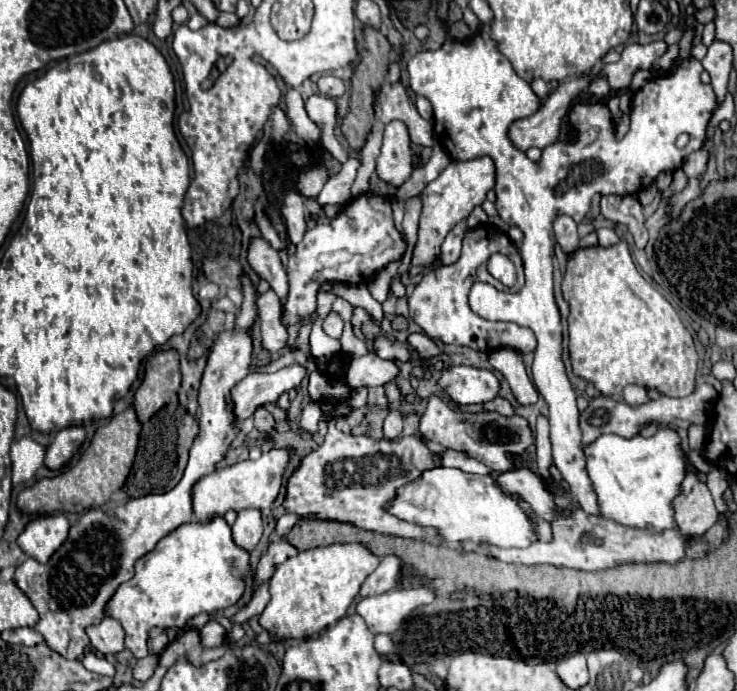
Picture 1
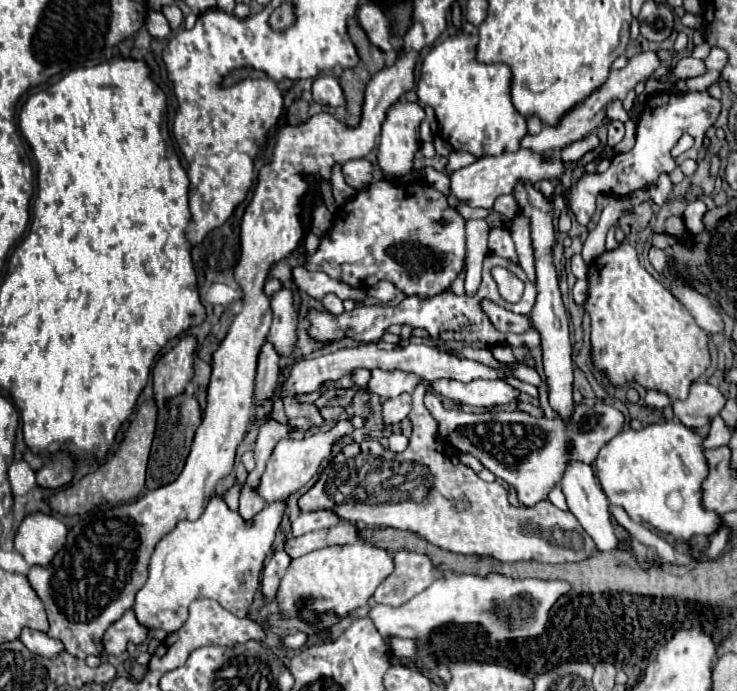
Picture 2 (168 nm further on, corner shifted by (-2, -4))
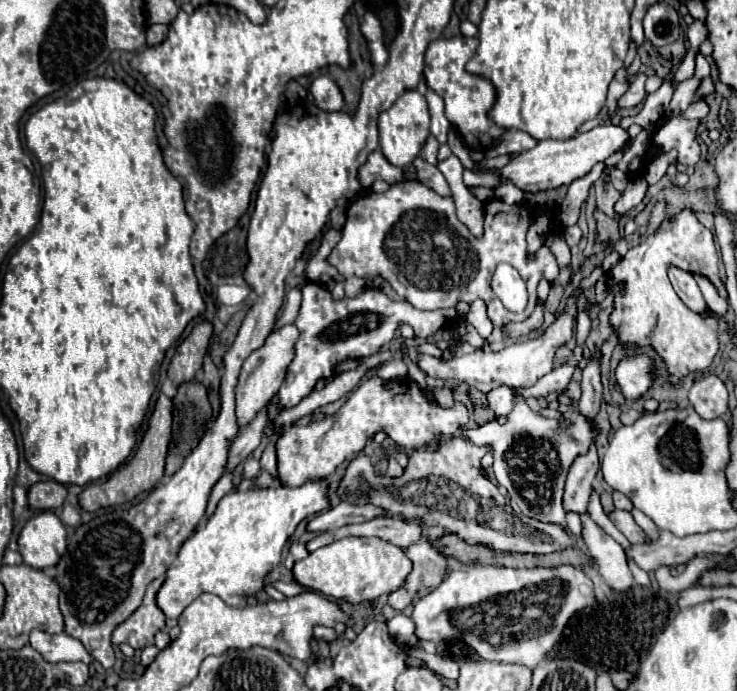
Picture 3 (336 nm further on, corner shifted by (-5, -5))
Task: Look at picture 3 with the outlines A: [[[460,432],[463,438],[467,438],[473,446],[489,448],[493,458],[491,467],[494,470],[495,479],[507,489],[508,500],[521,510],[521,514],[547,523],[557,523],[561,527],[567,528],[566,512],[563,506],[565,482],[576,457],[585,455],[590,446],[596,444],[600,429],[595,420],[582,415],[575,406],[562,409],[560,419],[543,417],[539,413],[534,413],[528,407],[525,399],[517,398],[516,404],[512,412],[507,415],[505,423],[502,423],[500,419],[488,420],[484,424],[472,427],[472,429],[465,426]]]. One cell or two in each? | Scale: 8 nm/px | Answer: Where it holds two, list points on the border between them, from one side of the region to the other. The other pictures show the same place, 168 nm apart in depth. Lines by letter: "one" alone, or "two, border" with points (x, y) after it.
A: one

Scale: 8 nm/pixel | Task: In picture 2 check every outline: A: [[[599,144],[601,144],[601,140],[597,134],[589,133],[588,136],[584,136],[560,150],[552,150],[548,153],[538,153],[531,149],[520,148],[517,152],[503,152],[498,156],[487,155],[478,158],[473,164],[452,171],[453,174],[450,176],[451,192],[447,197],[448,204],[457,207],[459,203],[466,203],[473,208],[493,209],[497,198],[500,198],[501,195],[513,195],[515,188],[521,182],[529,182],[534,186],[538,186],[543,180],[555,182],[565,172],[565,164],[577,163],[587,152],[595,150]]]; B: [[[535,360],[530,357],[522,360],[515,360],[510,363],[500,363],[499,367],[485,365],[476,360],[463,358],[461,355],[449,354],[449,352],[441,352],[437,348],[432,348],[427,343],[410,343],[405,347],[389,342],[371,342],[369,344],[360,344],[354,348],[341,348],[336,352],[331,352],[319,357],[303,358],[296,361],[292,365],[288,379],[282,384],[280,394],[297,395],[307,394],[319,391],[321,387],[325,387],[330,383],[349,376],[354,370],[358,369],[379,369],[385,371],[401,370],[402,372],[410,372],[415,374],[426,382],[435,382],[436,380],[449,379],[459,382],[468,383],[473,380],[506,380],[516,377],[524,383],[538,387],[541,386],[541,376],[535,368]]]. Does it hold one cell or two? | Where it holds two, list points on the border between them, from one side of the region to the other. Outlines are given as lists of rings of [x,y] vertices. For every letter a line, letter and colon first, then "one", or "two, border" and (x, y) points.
A: one
B: two, border (533, 369), (526, 365), (518, 364), (513, 369), (512, 374), (514, 376)

